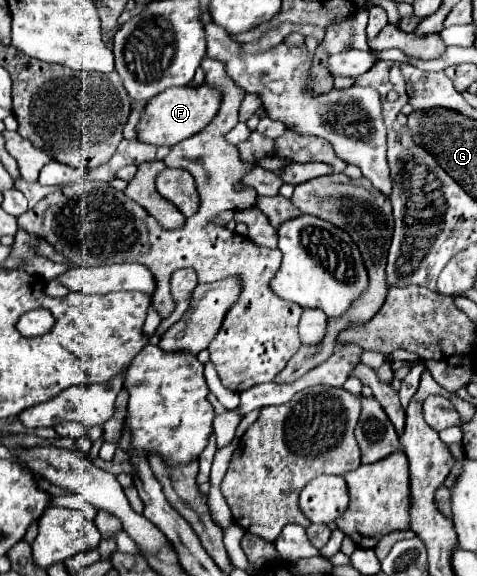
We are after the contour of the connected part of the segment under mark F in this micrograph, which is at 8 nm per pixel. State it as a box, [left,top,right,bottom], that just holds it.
[141,83,221,147]

